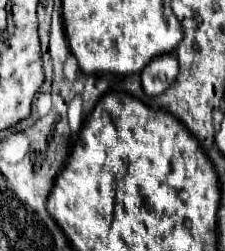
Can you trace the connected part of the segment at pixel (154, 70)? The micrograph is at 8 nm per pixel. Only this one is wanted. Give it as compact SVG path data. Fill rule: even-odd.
M161 55L159 59L147 63L147 67L141 71L141 87L145 95L155 97L163 93L171 85L171 79L175 79L175 71L179 71L175 55Z

